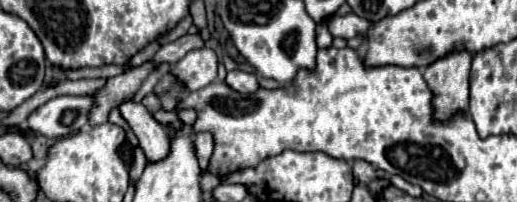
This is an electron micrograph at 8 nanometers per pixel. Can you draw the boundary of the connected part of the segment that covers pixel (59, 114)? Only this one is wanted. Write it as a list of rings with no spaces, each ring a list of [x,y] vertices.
[[[58,96],[36,108],[28,116],[30,130],[48,138],[64,138],[88,126],[92,98],[88,96]]]

